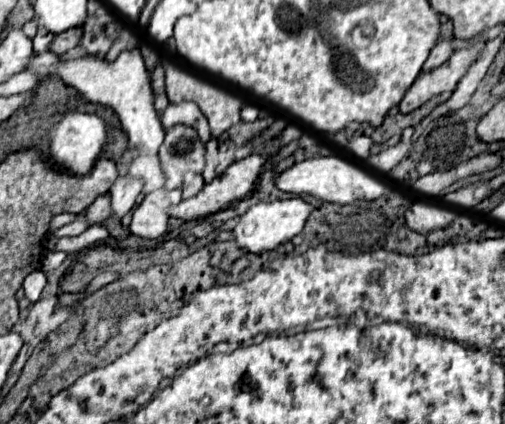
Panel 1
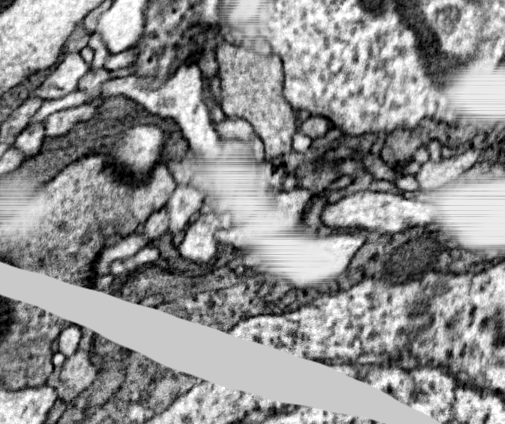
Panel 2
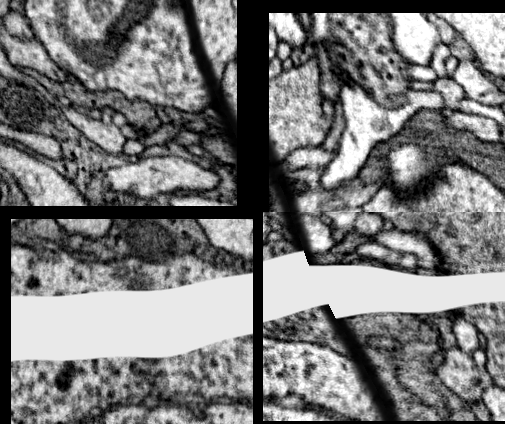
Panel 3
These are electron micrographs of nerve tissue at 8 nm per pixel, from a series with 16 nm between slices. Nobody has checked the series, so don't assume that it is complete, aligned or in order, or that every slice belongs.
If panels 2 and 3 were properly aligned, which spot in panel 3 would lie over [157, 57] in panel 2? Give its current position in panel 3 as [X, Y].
[381, 74]

